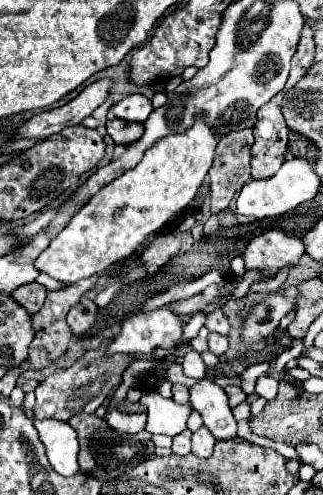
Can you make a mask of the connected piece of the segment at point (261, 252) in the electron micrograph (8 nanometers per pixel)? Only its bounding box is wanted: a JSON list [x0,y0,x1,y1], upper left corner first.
[244,230,304,272]

